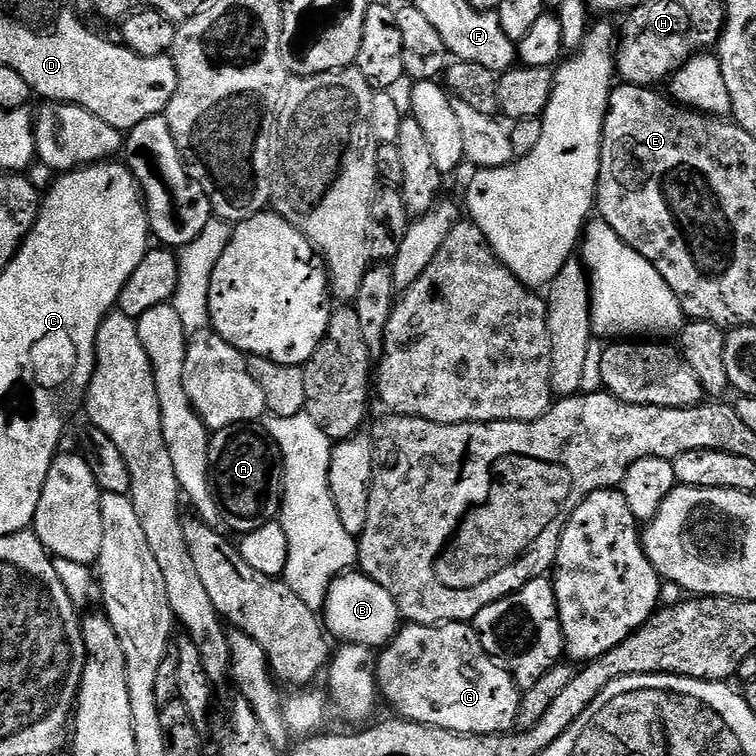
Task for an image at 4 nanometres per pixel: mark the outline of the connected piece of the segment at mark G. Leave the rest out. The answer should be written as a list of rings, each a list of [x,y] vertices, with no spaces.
[[[445,622],[439,626],[434,624],[405,623],[392,637],[391,642],[379,649],[376,656],[376,687],[379,695],[393,708],[395,715],[401,720],[413,720],[419,724],[429,724],[442,730],[450,730],[458,736],[495,736],[502,732],[510,732],[516,728],[516,719],[520,709],[522,689],[516,685],[516,679],[508,673],[508,669],[501,666],[493,656],[482,646],[480,636],[475,627],[468,622]]]

